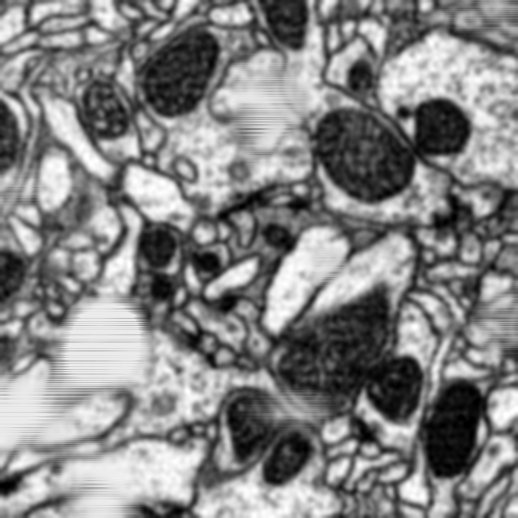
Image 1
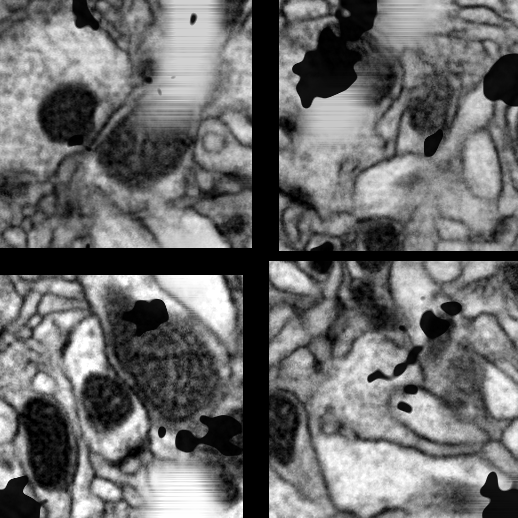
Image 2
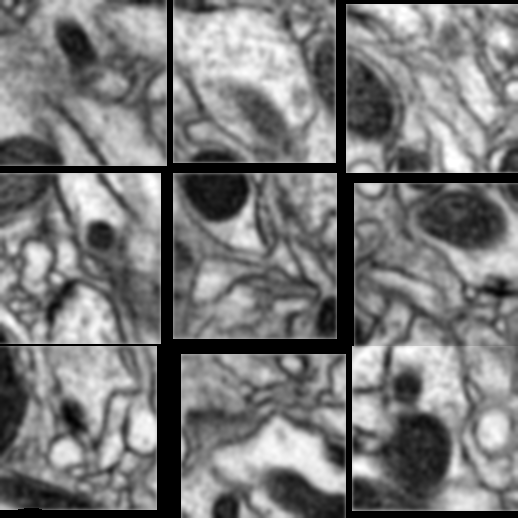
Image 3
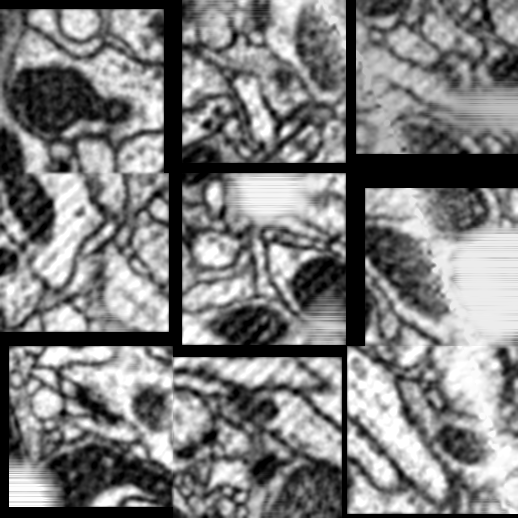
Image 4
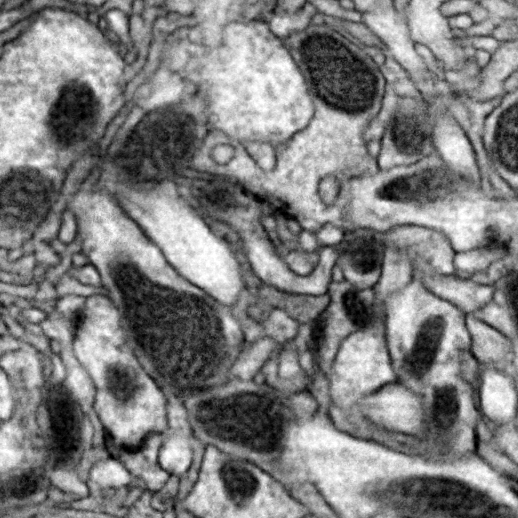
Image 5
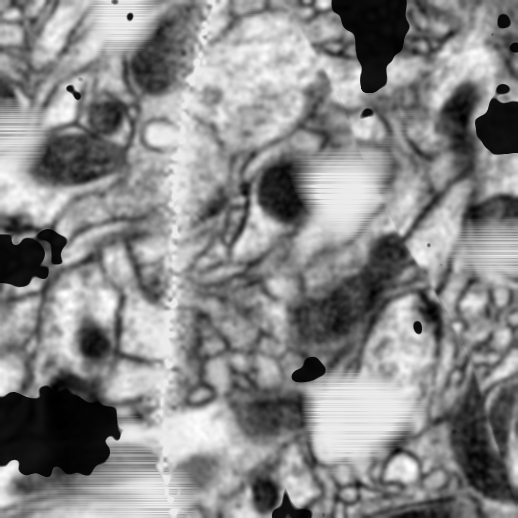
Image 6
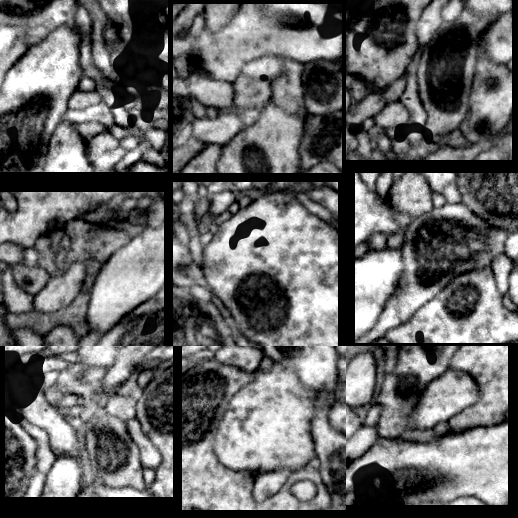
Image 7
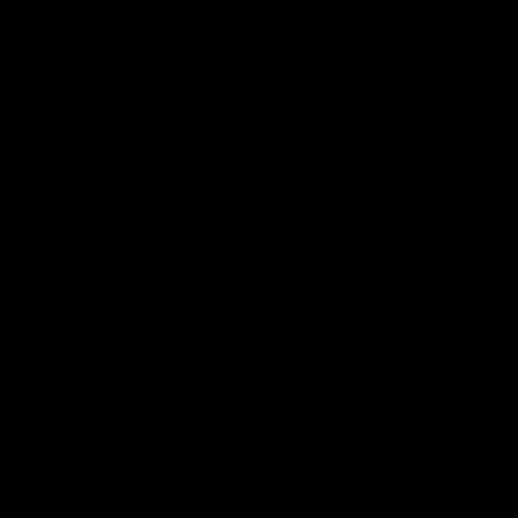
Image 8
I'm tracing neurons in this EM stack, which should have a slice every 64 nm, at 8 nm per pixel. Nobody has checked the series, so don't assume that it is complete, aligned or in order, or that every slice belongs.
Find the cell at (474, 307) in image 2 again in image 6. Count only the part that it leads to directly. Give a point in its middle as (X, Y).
(78, 250)

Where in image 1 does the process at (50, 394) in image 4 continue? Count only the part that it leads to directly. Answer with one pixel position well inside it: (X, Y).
(397, 472)

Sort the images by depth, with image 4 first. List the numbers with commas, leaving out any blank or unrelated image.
4, 3, 6, 5, 7, 2, 1

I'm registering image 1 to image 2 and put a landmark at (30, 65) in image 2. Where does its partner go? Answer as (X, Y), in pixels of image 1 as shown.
(479, 76)

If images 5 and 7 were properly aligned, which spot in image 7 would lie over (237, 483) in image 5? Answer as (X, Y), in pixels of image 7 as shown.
(462, 308)

